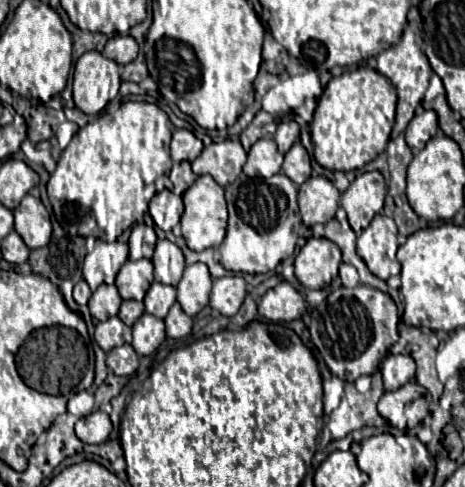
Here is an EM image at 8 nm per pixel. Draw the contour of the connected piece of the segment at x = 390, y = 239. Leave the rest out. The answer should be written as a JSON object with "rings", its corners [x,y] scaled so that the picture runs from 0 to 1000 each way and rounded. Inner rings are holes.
{"rings":[[[813,439],[766,497],[770,526],[787,538],[791,554],[822,575],[834,575],[862,559],[862,544],[852,532],[854,485],[847,452],[826,439]]]}

